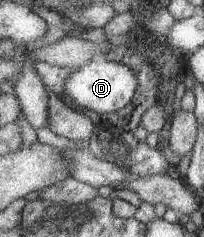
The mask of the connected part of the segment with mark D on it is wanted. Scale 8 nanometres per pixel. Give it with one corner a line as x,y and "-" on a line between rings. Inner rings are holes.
89,61
66,80
65,90
78,106
103,114
118,112
132,103
138,87
138,74
134,74
132,68
126,64
115,61
102,61
101,63

